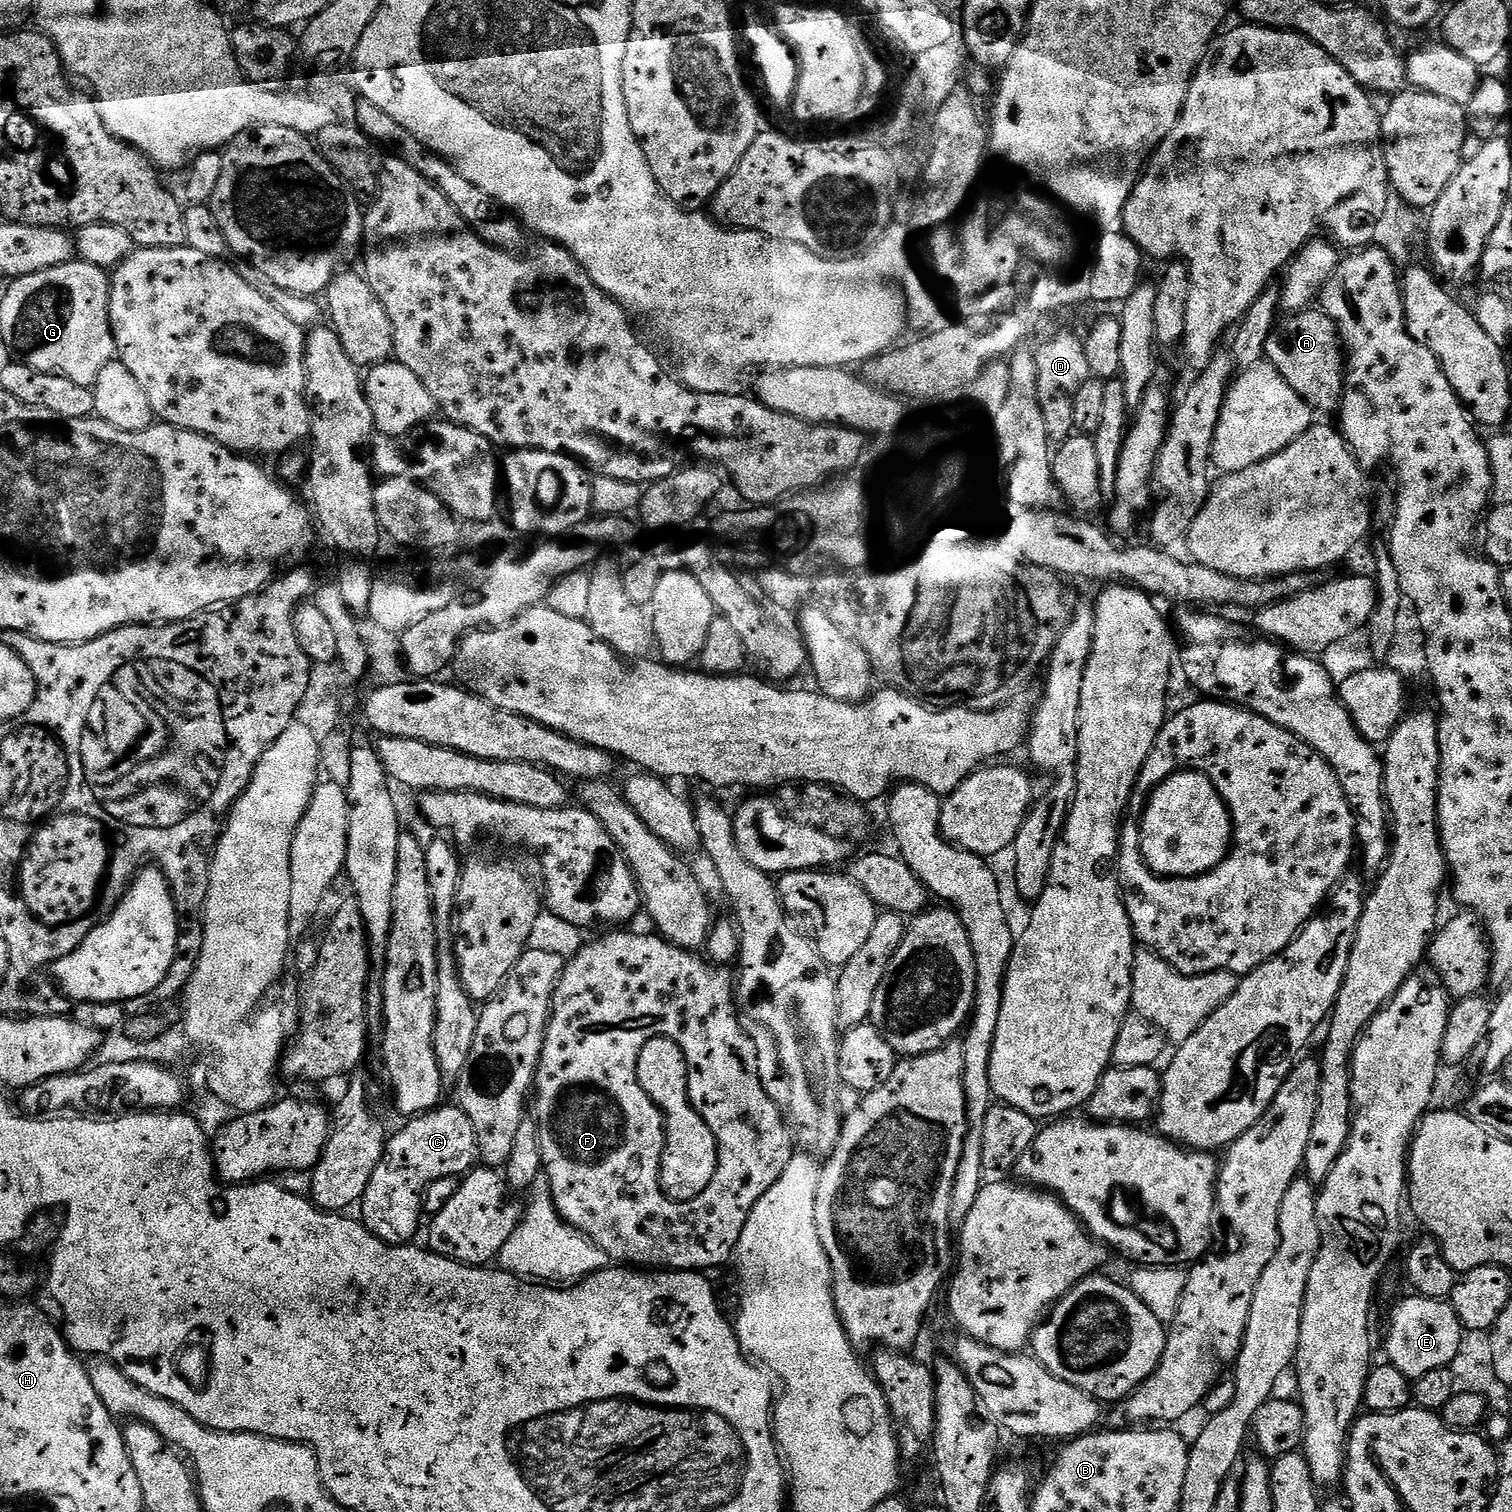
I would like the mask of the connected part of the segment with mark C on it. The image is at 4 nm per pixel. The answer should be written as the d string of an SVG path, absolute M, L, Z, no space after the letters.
M437 1106L422 1116L413 1116L405 1123L408 1124L405 1128L393 1131L389 1135L388 1145L384 1147L382 1162L378 1162L374 1174L370 1176L370 1186L366 1186L366 1194L358 1205L358 1216L375 1236L382 1238L382 1242L412 1244L420 1228L420 1216L425 1215L424 1195L428 1187L438 1182L438 1178L460 1178L477 1167L480 1151L478 1138L474 1134L474 1122L470 1122L470 1118L466 1118L458 1106L444 1107Z

